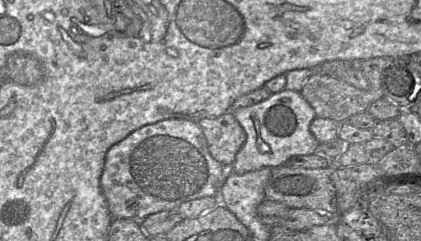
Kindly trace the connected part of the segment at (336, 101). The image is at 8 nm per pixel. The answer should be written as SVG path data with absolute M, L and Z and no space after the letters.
M384 57L362 61L362 72L369 82L367 90L358 89L341 78L334 78L319 70L307 78L300 93L314 109L316 117L346 122L352 115L366 111L371 103L383 97L381 75L387 66L388 58Z

